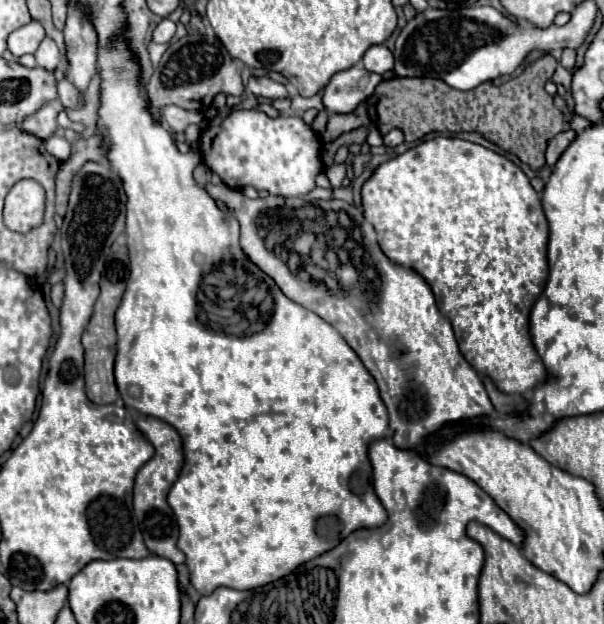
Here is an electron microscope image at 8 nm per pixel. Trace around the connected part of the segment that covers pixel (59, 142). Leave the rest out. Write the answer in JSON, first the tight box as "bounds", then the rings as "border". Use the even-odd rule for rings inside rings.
{"bounds":[45,134,72,162],"border":[[[54,134],[54,136],[45,140],[45,144],[47,151],[52,154],[54,158],[58,158],[60,162],[66,162],[66,160],[70,158],[72,146],[70,146],[70,142],[68,142],[66,138]],[[64,146],[66,146],[66,148],[64,148]]]}

